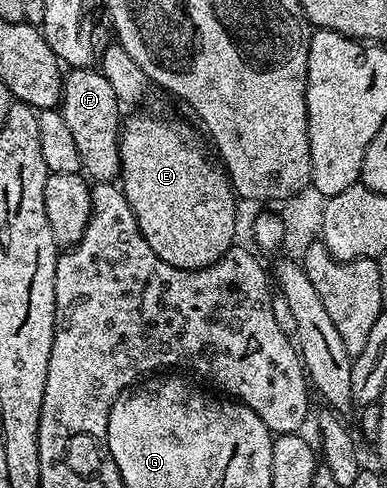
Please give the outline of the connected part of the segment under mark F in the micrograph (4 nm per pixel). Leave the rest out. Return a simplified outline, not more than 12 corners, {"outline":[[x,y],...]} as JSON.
{"outline":[[97,68],[64,75],[63,120],[93,182],[121,172],[122,103]]}

